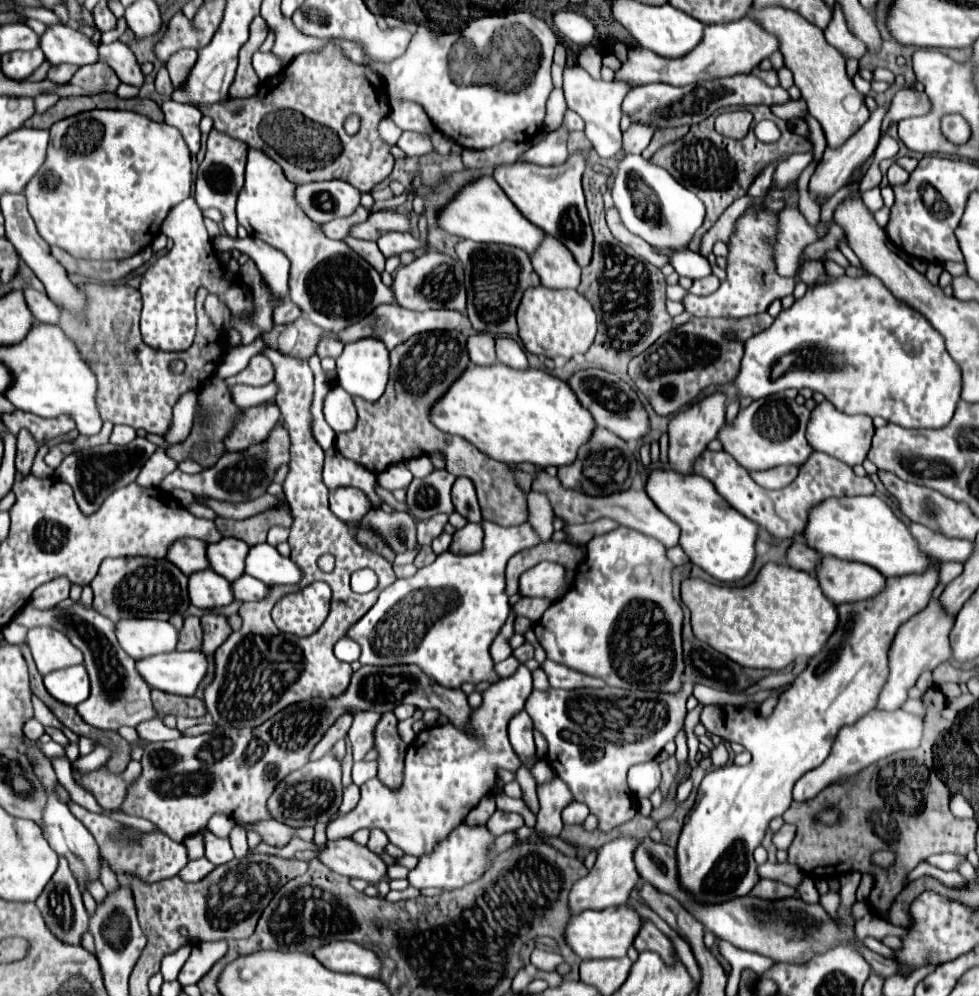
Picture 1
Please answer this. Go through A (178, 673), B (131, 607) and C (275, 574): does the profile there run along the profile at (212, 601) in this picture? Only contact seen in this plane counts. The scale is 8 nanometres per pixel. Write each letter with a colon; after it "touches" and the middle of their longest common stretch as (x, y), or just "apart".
A: apart
B: touches (188, 590)
C: apart

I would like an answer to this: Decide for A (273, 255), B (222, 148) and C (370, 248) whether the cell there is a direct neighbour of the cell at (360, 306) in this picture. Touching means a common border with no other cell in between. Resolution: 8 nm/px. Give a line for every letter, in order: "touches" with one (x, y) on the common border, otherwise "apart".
A: touches (280, 251)
B: touches (242, 187)
C: touches (362, 256)

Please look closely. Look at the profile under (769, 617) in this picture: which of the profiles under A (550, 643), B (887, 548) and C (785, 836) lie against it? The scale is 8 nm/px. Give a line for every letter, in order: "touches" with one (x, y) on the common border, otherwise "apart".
A: touches (681, 604)
B: apart
C: apart

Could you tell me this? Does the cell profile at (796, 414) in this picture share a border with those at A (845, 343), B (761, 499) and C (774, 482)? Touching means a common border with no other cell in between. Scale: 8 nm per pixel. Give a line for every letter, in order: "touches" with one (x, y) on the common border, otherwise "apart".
A: touches (768, 395)
B: touches (736, 461)
C: touches (775, 467)

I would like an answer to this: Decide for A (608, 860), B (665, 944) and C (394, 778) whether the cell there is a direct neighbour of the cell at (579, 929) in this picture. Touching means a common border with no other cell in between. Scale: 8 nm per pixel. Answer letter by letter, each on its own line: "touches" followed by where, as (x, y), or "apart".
A: touches (598, 909)
B: touches (637, 933)
C: apart

